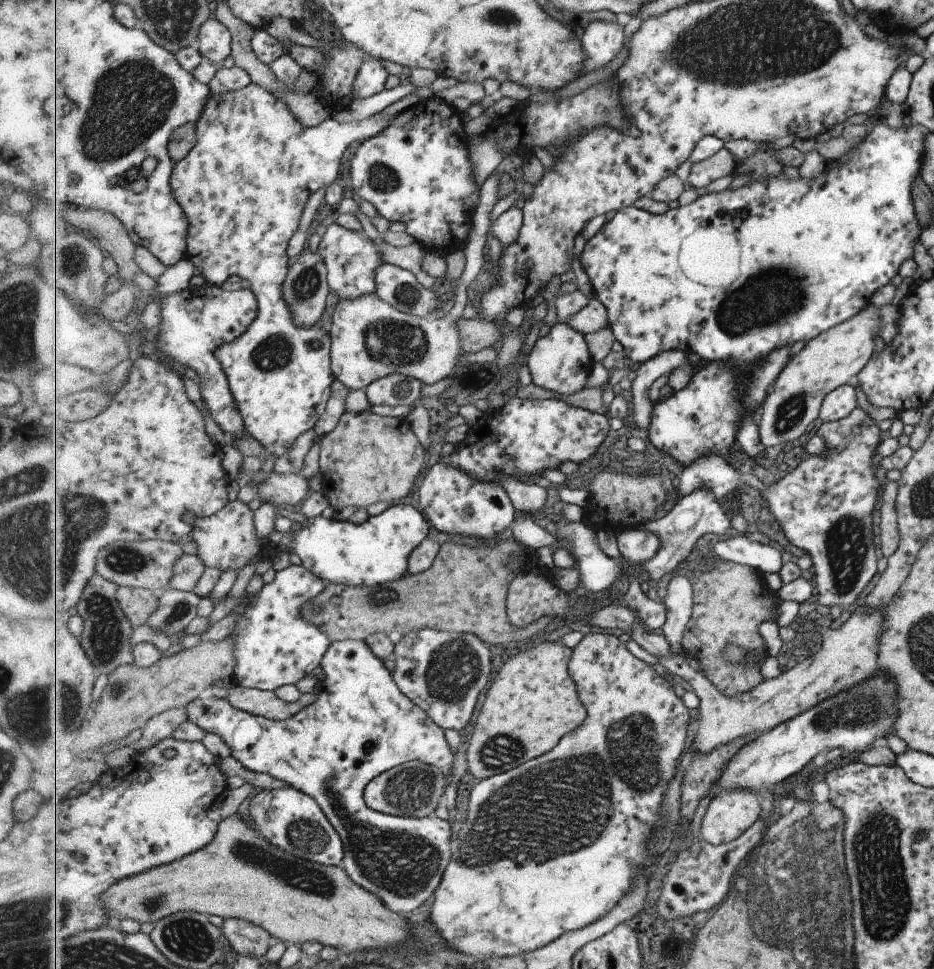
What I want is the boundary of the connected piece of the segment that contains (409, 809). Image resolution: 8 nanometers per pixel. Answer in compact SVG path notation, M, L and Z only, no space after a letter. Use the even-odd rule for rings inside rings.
M417 760L394 767L380 775L367 786L365 795L374 810L396 816L424 818L436 815L448 784L448 771Z

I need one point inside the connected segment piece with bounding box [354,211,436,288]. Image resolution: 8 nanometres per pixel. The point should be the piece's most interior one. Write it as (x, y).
(409, 257)

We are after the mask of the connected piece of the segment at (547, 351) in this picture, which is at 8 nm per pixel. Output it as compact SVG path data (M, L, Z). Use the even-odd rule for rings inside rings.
M556 323L548 335L538 340L527 365L536 385L574 396L589 387L597 363L584 333L578 332L572 325Z

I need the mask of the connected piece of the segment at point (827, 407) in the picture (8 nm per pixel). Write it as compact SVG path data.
M846 383L825 396L825 404L821 412L823 422L840 420L858 407L858 398L854 388L854 386Z

